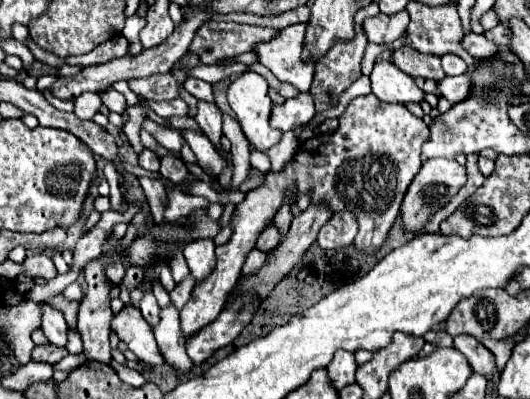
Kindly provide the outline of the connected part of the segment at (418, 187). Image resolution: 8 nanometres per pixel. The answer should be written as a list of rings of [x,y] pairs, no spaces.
[[[435,157],[435,159],[427,159],[421,167],[421,171],[415,175],[415,181],[409,185],[407,195],[403,199],[401,205],[401,217],[403,217],[403,227],[407,231],[415,231],[419,233],[425,223],[429,221],[429,217],[439,211],[441,207],[445,207],[449,203],[449,199],[465,185],[467,181],[467,173],[465,167],[459,165],[455,159],[447,159],[447,157]]]

